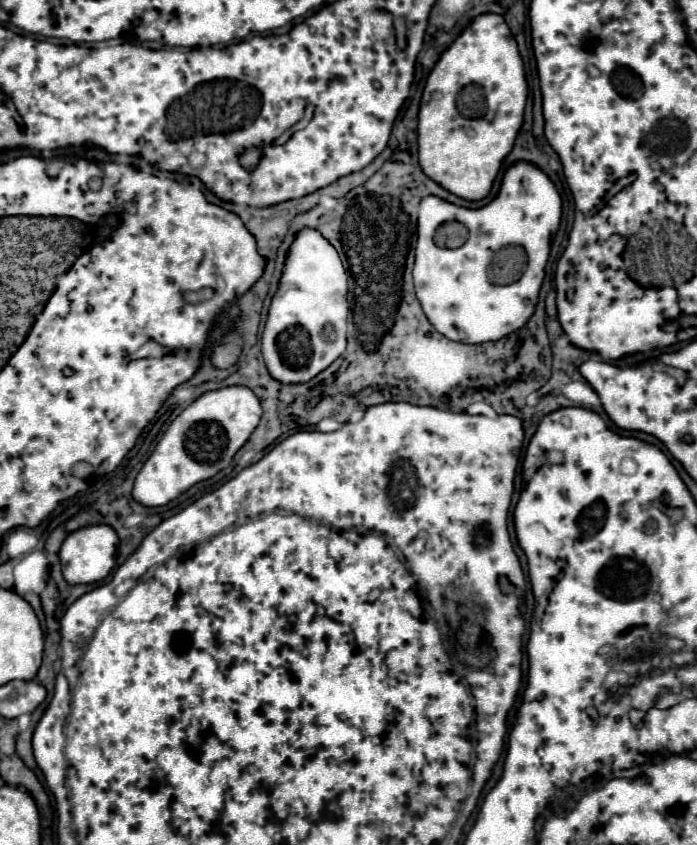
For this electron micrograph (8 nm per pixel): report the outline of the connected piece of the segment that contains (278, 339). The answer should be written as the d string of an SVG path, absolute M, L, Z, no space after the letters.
M303 229L285 261L279 289L271 301L261 353L271 377L283 385L301 385L325 371L347 345L347 271L335 247L315 229Z

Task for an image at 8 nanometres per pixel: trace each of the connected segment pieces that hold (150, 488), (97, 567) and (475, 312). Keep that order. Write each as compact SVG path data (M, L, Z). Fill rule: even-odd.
M223 387L209 391L193 401L165 431L153 455L139 471L133 487L133 499L145 507L161 507L177 499L199 481L211 479L233 461L235 453L247 443L259 425L261 405L247 387Z
M95 525L95 527L83 527L83 529L73 531L61 547L61 567L63 567L65 581L69 585L103 581L115 567L117 541L119 537L109 525Z
M525 161L505 171L499 195L481 209L463 209L439 197L425 197L419 205L413 281L431 325L461 343L499 341L521 329L537 305L551 235L558 232L561 216L562 200L555 185L541 169ZM449 221L459 221L469 229L469 239L459 249L441 249L433 243L435 227Z

